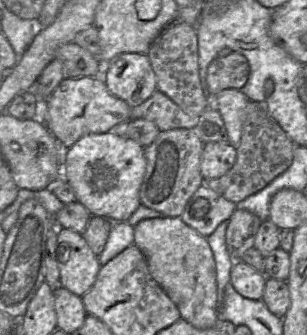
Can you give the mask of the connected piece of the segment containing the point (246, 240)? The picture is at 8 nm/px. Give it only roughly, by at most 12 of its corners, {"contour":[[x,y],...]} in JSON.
{"contour":[[236,208],[226,246],[235,261],[254,247],[262,221]]}

